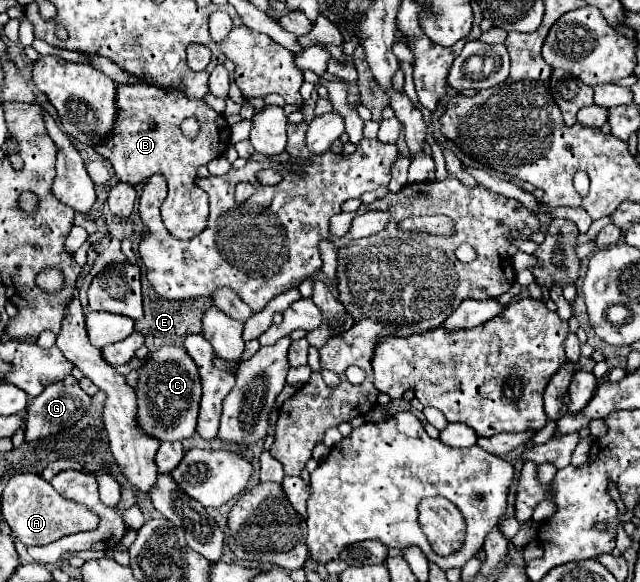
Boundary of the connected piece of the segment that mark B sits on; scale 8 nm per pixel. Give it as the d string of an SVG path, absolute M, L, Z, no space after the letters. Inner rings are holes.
M146 83L118 85L116 107L116 127L108 141L94 147L96 153L110 159L116 177L130 185L140 185L154 173L162 173L170 189L162 211L166 229L180 239L196 237L208 221L208 195L194 185L196 169L218 159L228 149L228 123L224 115L210 109L202 99L188 99L180 91L164 91ZM186 117L200 121L196 139L188 139L180 131L180 123Z

